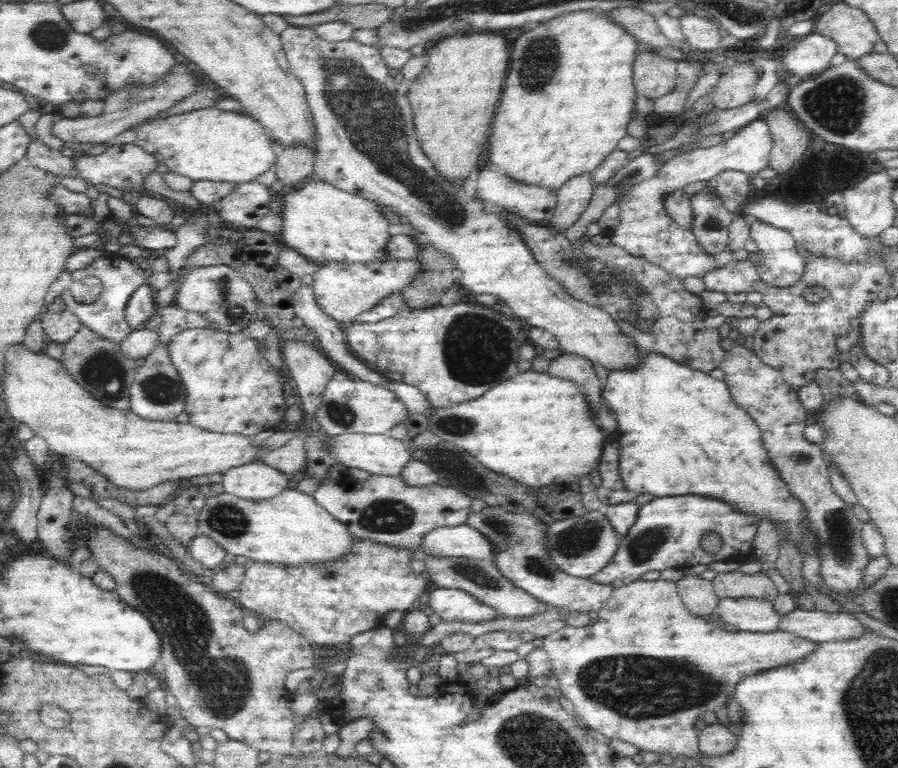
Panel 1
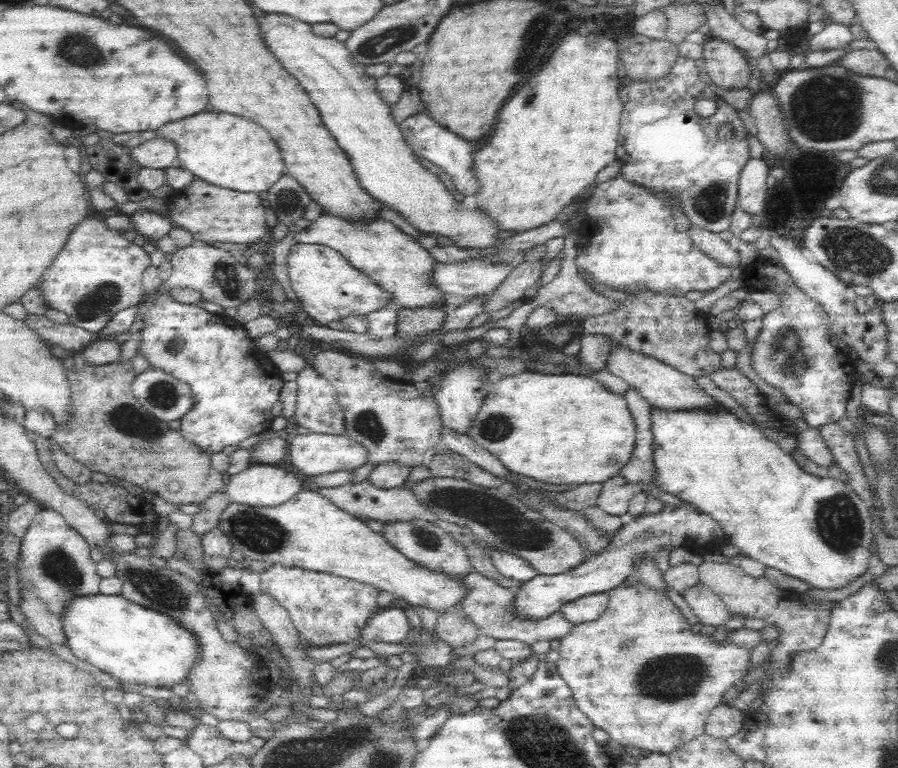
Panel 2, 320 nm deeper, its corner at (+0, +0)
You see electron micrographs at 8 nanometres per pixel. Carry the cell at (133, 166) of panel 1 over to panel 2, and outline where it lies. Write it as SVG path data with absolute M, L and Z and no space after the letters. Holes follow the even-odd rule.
M157 136L134 147L131 153L143 167L163 169L172 166L172 162L177 159L178 149L171 140Z

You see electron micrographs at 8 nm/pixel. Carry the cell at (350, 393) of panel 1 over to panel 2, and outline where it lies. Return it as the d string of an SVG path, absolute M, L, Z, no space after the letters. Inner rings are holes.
M328 349L314 355L310 363L338 393L339 405L344 411L345 434L358 441L366 449L366 464L398 463L412 468L424 462L426 451L442 449L443 422L439 406L433 394L422 392L413 383L392 380L383 376L369 359L342 350Z

